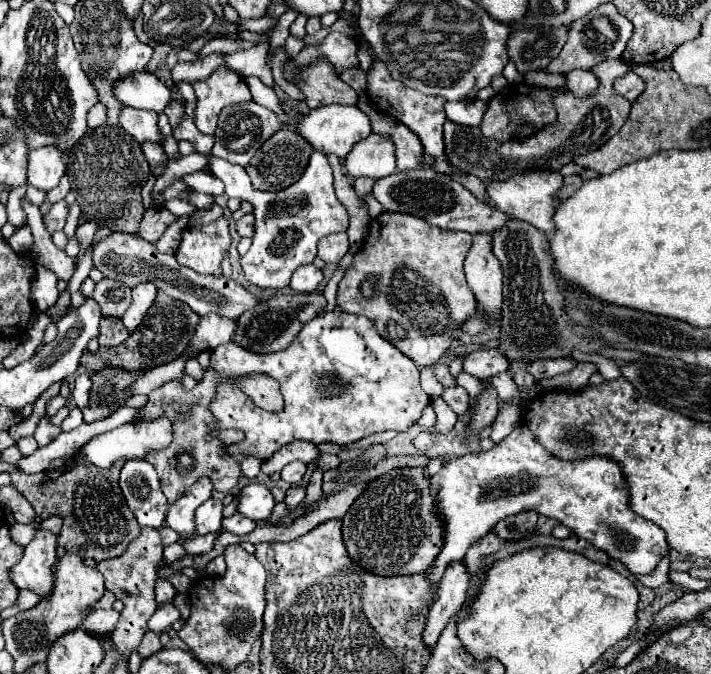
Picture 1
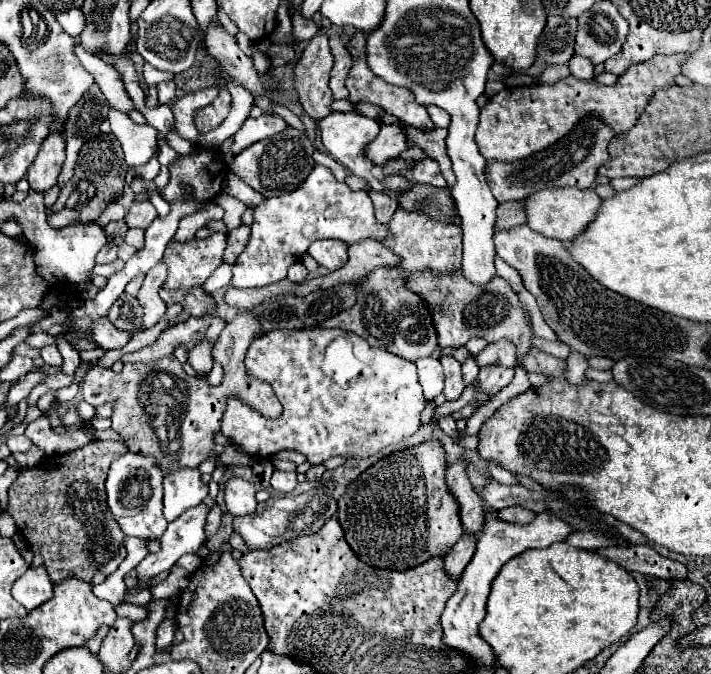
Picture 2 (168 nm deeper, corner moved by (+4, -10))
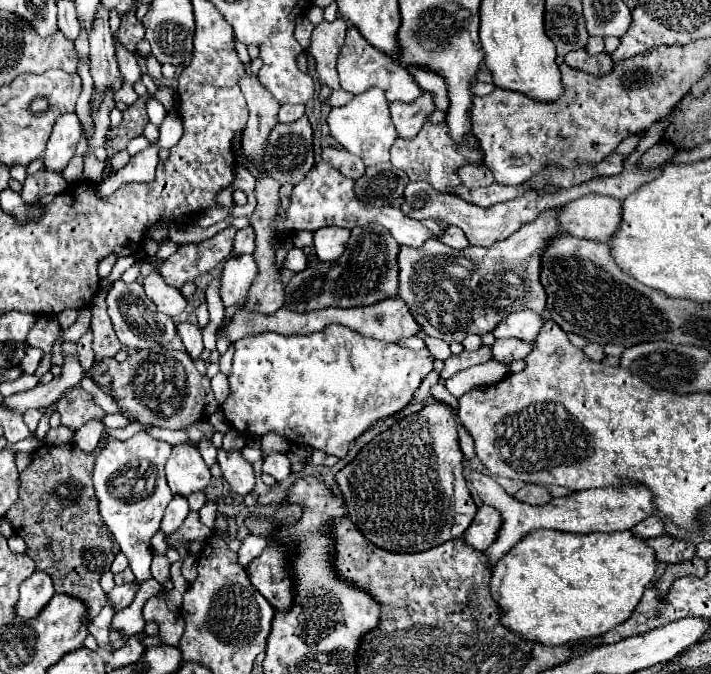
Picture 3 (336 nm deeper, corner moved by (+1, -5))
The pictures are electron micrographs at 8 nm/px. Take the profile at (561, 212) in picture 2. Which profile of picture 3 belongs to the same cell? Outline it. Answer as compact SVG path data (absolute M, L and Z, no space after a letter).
M584 195L564 205L558 213L562 231L580 237L608 243L622 223L622 203L604 195Z

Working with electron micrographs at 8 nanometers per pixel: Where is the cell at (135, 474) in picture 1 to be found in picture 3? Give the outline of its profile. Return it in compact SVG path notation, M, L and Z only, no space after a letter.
M140 431L126 441L108 437L94 465L94 489L100 501L100 515L110 533L116 537L122 553L128 557L130 569L134 571L138 581L146 581L152 577L150 539L160 529L164 509L172 499L172 491L164 475L164 465L170 451L170 443L158 441L146 431Z

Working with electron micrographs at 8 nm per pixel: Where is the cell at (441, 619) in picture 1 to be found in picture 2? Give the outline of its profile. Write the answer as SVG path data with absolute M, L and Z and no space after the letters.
M461 536L459 542L451 548L451 552L443 558L443 570L453 578L459 580L465 566L469 564L473 552L475 552L475 536Z

